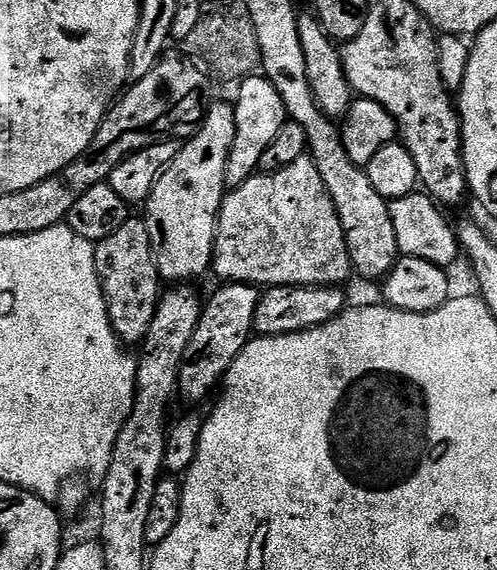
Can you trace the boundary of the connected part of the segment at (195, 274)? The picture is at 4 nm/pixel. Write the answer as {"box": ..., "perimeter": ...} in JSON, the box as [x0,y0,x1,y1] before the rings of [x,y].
{"box":[143,103,235,285],"perimeter":[[[233,103],[208,104],[205,119],[191,138],[180,144],[175,161],[159,176],[143,204],[143,218],[149,236],[157,273],[169,285],[185,285],[189,279],[197,279],[210,270],[213,261],[213,243],[217,240],[217,215],[221,212],[221,200],[227,194],[225,166],[227,153],[231,153],[231,141],[235,141],[235,113]]]}

